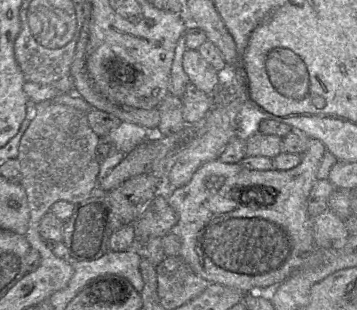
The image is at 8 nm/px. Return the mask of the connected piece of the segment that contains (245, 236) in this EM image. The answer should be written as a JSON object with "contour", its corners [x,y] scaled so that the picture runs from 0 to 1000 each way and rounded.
{"contour":[[[860,445],[846,523],[810,548],[695,548],[672,526],[636,529],[613,513],[569,529],[521,597],[490,610],[471,635],[471,655],[499,694],[490,745],[507,771],[501,829],[585,913],[653,929],[681,948],[754,948],[849,861],[857,835],[891,800],[860,652],[891,581],[888,558],[913,487],[896,452]]]}

